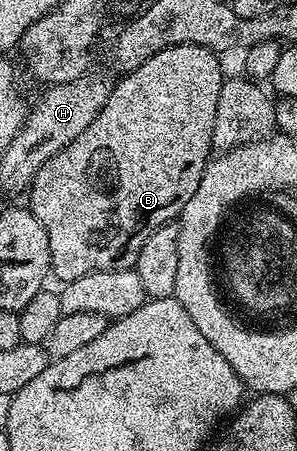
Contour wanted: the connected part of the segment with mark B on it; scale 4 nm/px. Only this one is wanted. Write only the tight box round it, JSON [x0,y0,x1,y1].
[27,46,223,284]

